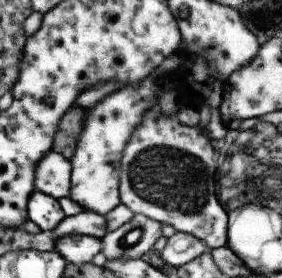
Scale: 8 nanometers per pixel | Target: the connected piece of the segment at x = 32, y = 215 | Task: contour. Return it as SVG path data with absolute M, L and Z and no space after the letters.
M34 189L27 201L27 219L35 223L42 233L50 233L64 219L64 213L58 204L58 200Z

